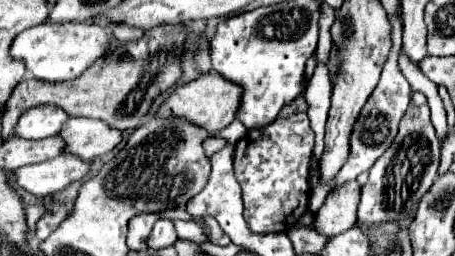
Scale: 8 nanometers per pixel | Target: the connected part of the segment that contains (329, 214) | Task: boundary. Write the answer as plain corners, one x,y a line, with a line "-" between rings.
349,181
345,185
335,187
327,195
325,205
315,215
317,231
327,237
335,237
351,229
357,221
359,193
361,193
361,185
357,181

